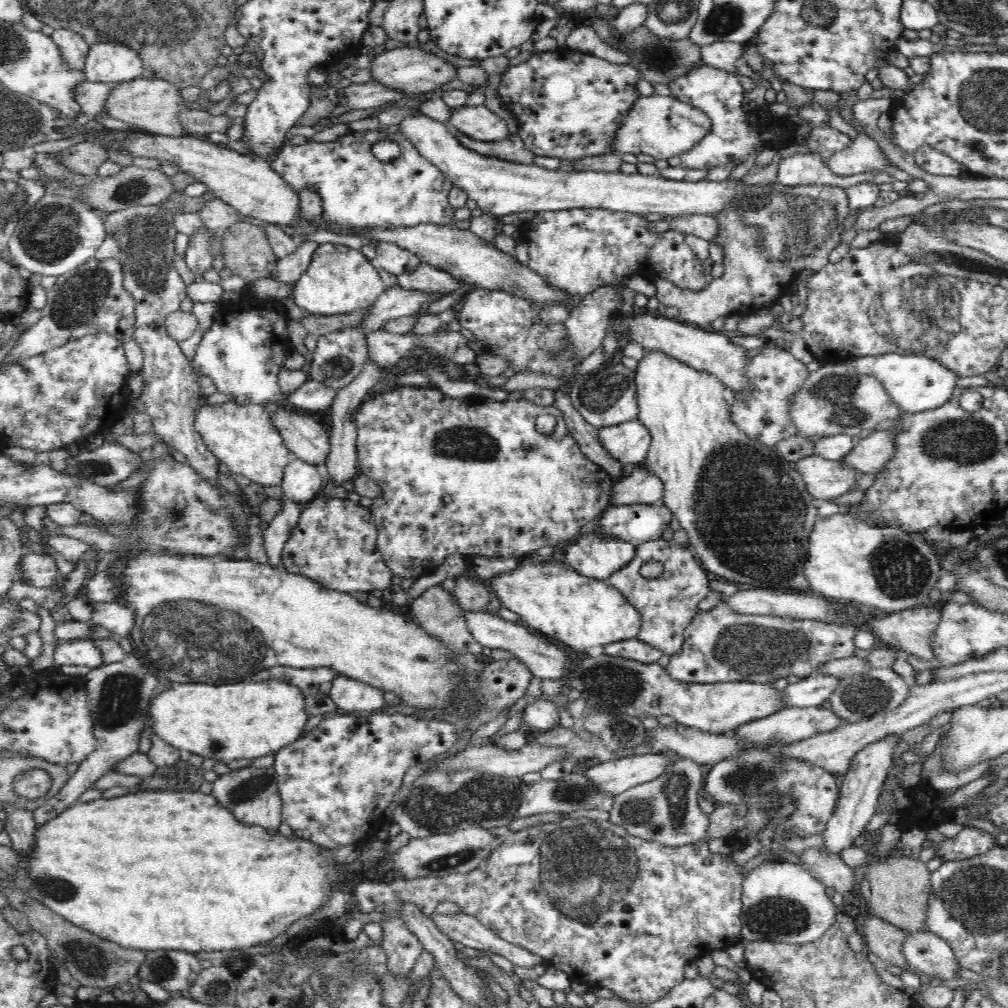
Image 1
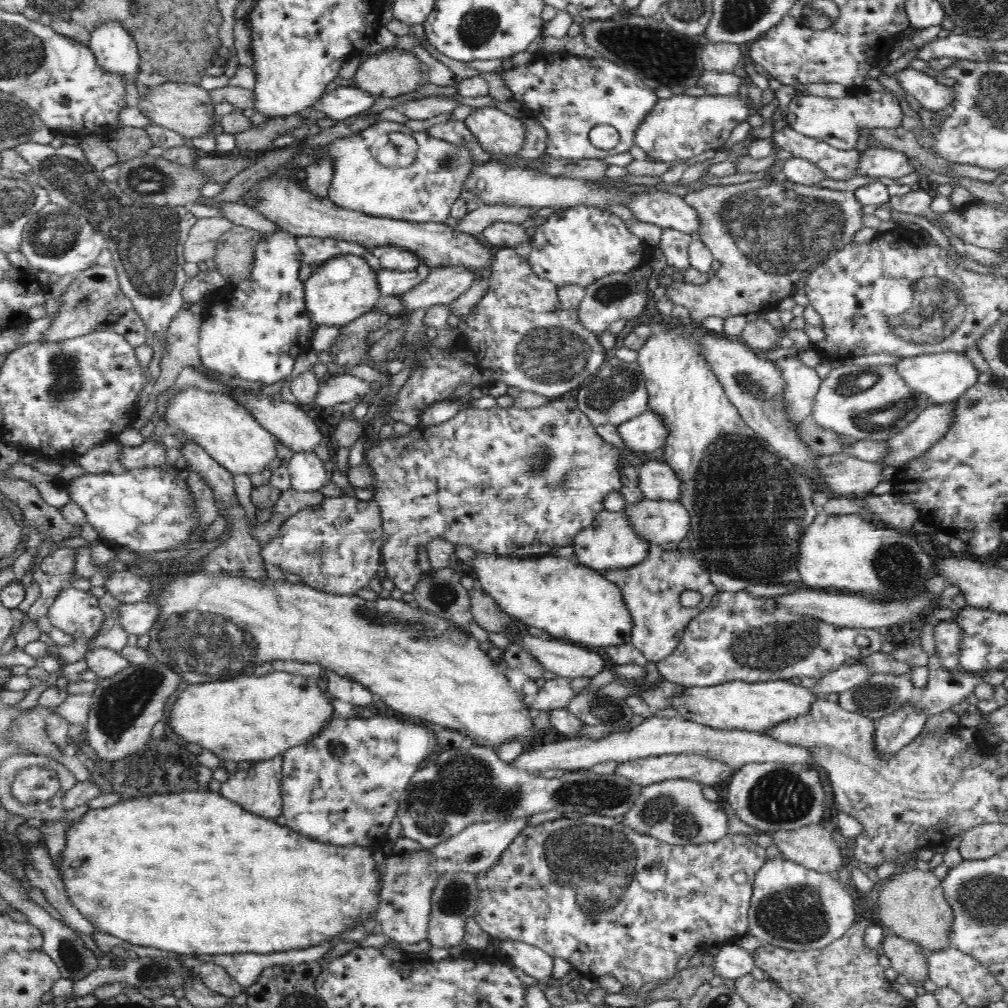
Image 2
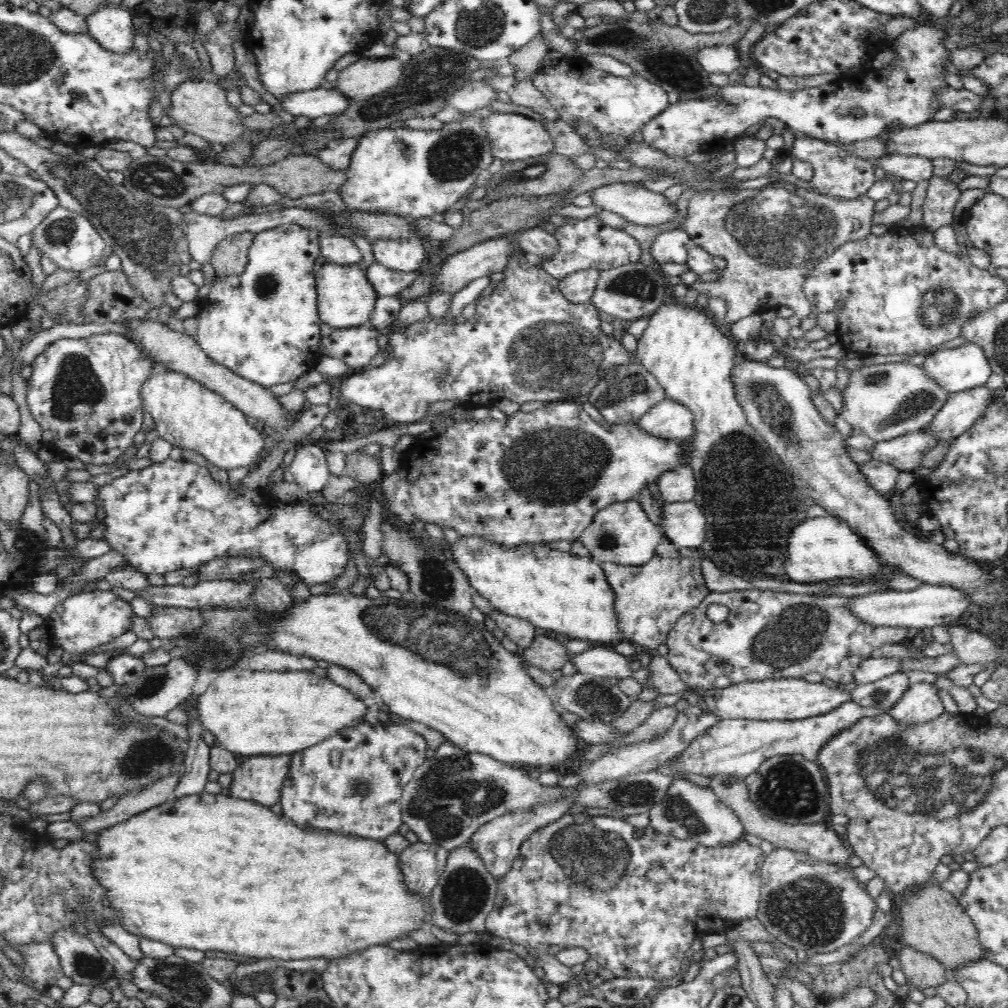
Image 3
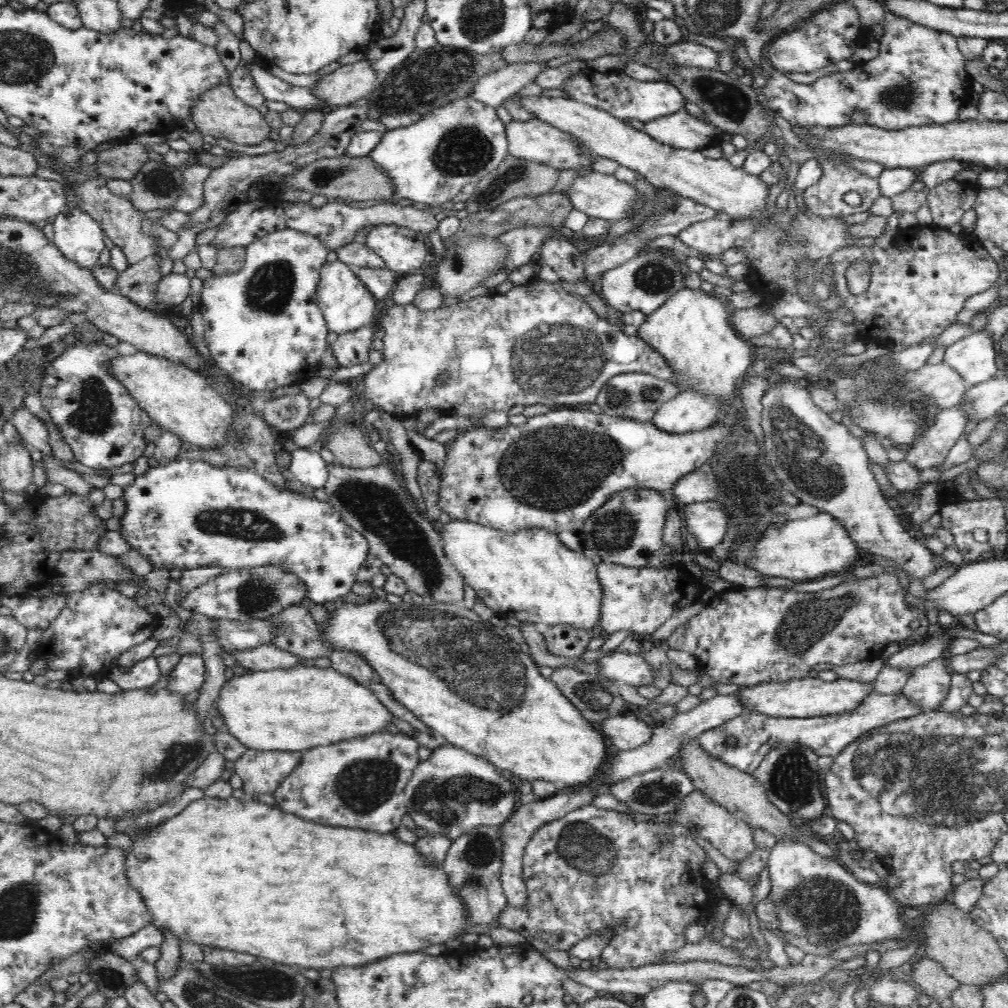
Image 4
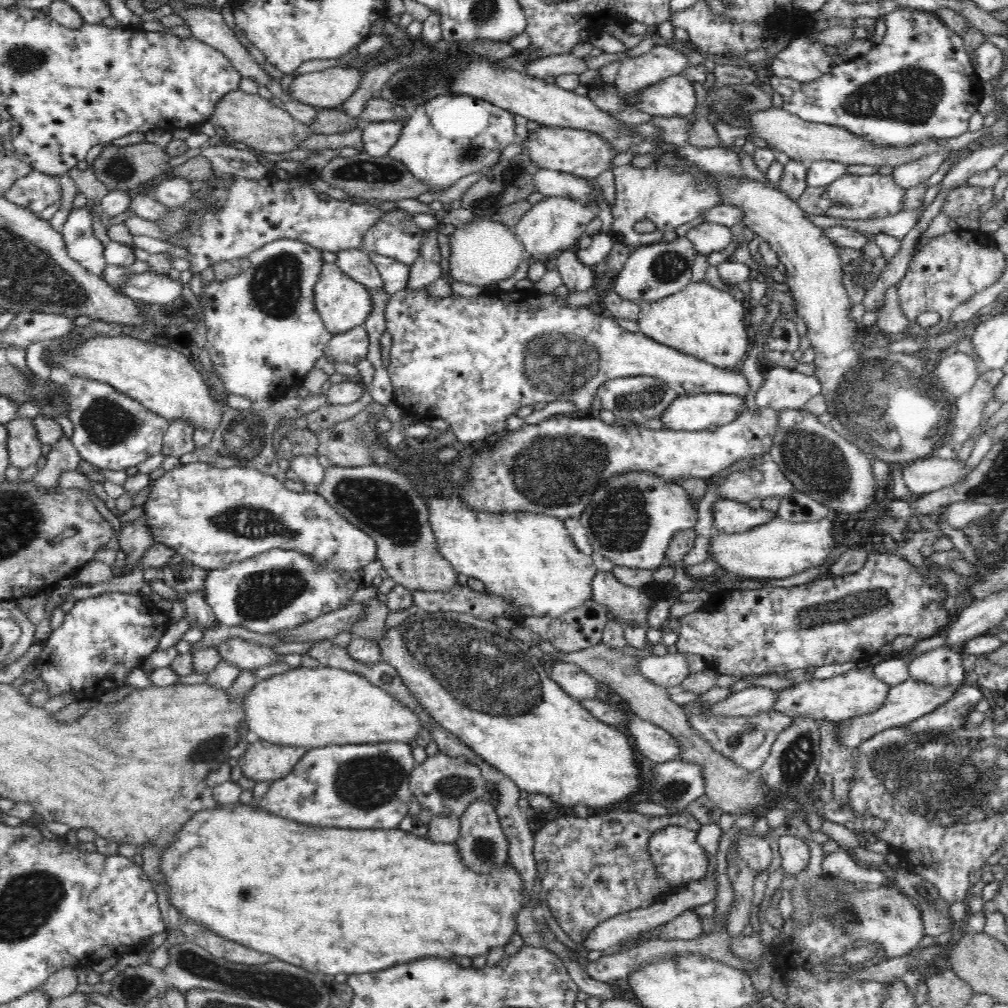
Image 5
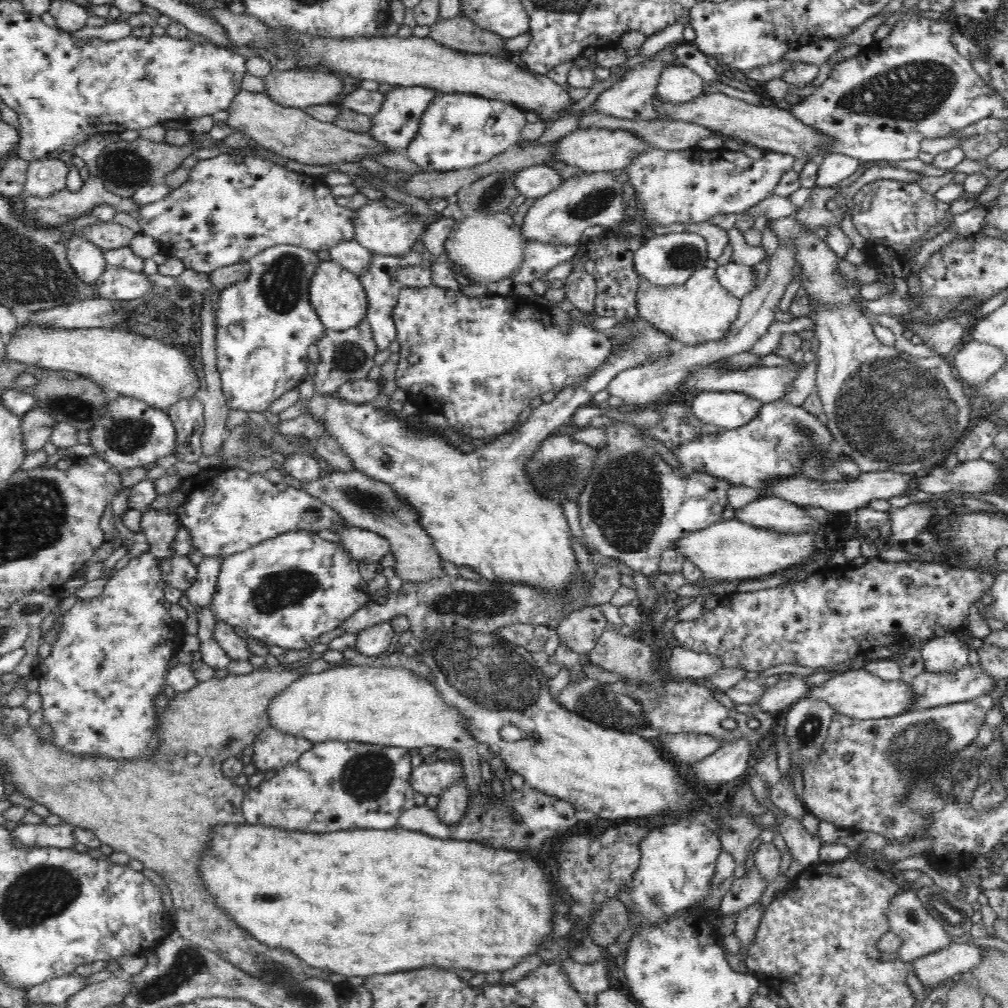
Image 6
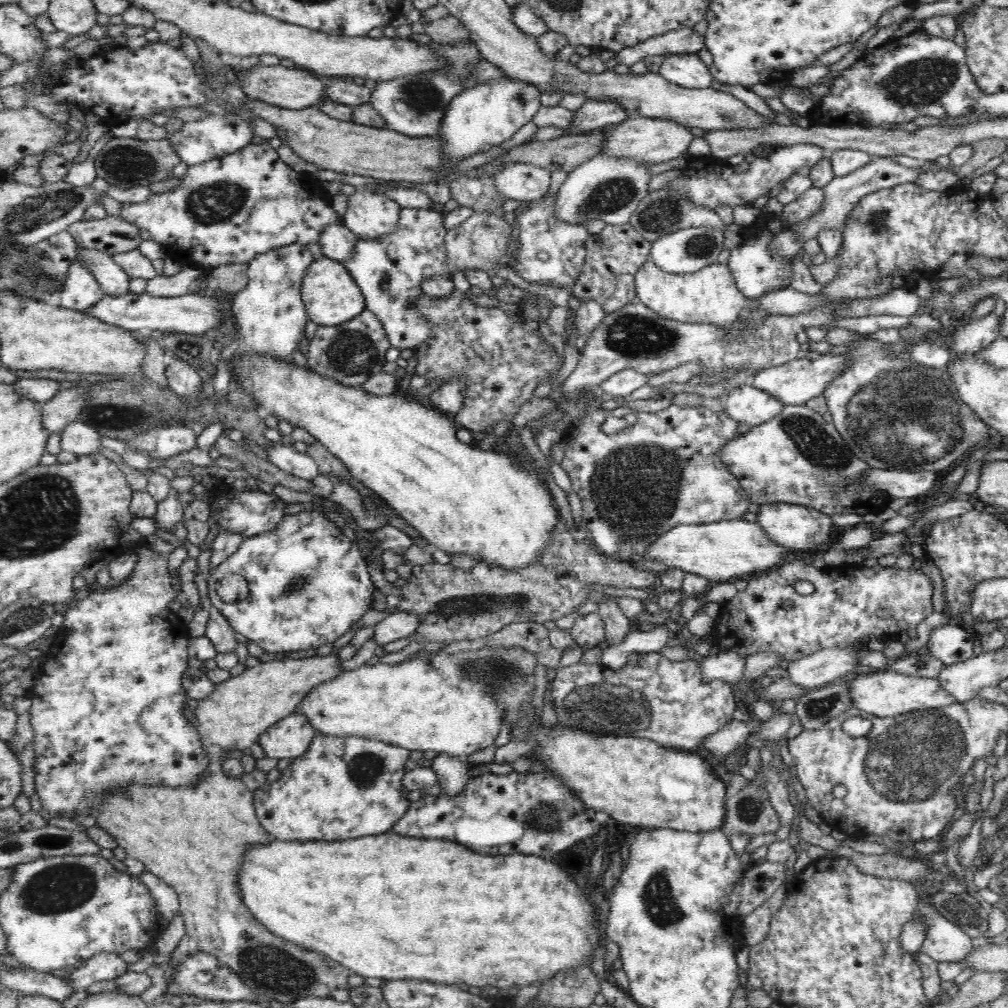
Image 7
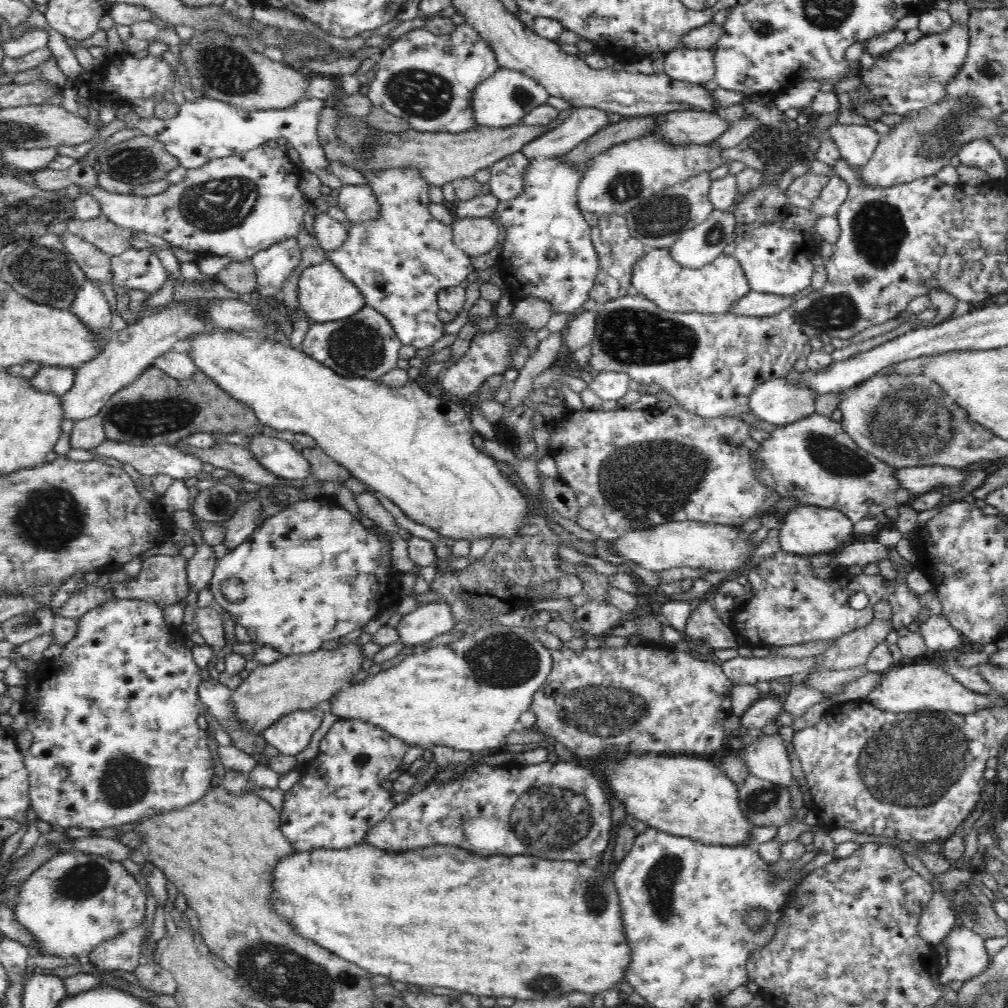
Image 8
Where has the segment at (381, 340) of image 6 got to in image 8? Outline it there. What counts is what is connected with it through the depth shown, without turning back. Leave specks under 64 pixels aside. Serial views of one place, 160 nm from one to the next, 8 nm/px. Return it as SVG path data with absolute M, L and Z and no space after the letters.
M413 166L386 168L386 170L366 172L364 177L378 199L380 214L370 222L351 224L348 220L344 221L344 226L348 229L346 242L342 242L338 250L328 252L327 258L361 290L365 305L375 308L390 321L402 346L410 346L414 349L432 347L445 334L446 325L437 317L437 312L440 310L437 303L438 290L458 286L462 280L466 280L470 272L476 269L472 266L470 257L453 243L451 225L436 220L428 211L428 205L431 203L428 197L430 184L422 178L419 170Z

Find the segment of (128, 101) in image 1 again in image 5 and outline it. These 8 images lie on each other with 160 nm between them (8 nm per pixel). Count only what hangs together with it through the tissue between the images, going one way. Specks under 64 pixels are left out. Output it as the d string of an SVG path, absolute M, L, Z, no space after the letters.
M239 88L225 94L217 102L208 121L213 126L222 126L226 130L229 139L244 142L248 147L256 151L283 154L300 149L299 143L312 135L308 124L298 122L292 118L288 111L282 107L276 107L273 101L268 101L258 94L246 94Z

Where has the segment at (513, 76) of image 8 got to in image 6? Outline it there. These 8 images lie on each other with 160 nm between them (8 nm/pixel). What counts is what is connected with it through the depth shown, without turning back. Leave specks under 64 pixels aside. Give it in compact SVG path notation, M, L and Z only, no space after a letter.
M438 92L426 107L418 132L403 154L426 172L472 168L516 146L527 122L524 114L525 110L510 102L482 98L478 94Z

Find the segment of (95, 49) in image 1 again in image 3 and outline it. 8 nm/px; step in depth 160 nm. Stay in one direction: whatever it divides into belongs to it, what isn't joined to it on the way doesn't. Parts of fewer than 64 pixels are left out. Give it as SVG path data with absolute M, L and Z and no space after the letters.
M107 5L86 20L89 35L104 50L116 54L132 50L135 26L128 9Z

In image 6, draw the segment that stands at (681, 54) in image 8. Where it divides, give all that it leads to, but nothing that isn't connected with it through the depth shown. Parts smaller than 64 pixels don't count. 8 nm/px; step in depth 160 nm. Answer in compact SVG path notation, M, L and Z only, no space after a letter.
M669 65L660 74L655 96L661 102L682 104L702 95L703 84L702 77L688 67Z

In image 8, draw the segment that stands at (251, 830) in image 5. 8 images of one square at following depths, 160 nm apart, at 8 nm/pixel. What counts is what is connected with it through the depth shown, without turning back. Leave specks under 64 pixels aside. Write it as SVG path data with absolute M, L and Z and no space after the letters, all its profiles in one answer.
M364 841L358 845L340 849L314 849L310 852L296 851L282 858L274 868L274 894L270 903L285 922L291 924L304 938L314 940L322 948L338 954L340 958L358 964L373 976L379 975L391 981L417 984L421 987L442 986L476 996L510 996L514 999L540 999L560 996L572 990L588 992L590 996L616 986L618 980L628 974L631 950L626 944L622 922L622 905L614 887L612 875L604 876L600 870L565 860L544 860L534 856L488 856L476 855L454 846L430 846L430 848L403 850L402 854L378 850Z

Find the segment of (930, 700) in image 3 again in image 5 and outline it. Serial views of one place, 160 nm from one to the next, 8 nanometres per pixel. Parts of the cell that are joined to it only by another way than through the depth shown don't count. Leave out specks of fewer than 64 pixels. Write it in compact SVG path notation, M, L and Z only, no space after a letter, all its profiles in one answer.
M945 646L929 649L914 657L909 663L909 678L916 682L925 682L934 686L952 686L963 684L965 669L962 667L962 653L957 648L946 648Z

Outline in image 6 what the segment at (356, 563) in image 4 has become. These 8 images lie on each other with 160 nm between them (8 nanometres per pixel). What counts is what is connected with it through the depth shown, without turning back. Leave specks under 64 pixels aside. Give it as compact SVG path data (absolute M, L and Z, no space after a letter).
M235 466L232 469L227 469L221 475L218 474L217 477L210 474L210 467L202 467L202 470L196 476L184 477L183 479L184 480L180 482L180 486L172 490L172 493L170 494L170 504L167 504L165 506L165 510L167 510L167 512L173 514L177 518L177 524L179 524L179 526L185 526L189 530L193 544L191 552L198 550L198 552L202 552L204 557L217 556L218 558L225 559L232 554L244 552L244 550L250 550L250 548L254 548L254 546L256 546L260 542L270 540L270 538L276 538L278 534L286 534L286 532L294 532L294 530L318 532L323 535L326 533L327 530L333 530L333 532L335 533L332 532L331 535L337 535L337 540L339 540L337 544L341 544L341 546L343 546L343 549L357 562L362 562L362 560L364 560L371 566L378 563L385 554L388 554L388 551L390 550L390 543L382 535L376 534L374 531L371 530L364 530L356 526L346 525L346 523L344 523L345 520L332 507L327 506L324 502L322 502L322 500L310 496L310 494L307 494L302 489L297 490L296 488L292 488L292 486L286 484L285 480L276 485L274 484L274 482L268 480L268 478L264 478L263 474L248 472L246 470L243 470L242 468L238 468Z

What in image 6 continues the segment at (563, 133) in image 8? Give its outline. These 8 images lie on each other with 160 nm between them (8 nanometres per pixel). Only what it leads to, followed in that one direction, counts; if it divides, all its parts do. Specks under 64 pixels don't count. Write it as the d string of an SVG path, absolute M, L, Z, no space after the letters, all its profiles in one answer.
M647 60L632 66L612 84L611 88L599 94L594 103L594 110L623 119L662 119L658 117L657 110L654 108L654 103L652 103L652 98L654 98L660 74L668 66L668 63L661 62L660 60Z

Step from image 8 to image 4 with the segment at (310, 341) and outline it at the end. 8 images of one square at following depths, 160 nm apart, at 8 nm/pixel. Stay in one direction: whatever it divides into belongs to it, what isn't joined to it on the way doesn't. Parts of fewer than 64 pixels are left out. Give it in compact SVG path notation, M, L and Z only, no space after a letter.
M368 323L358 330L339 335L338 339L331 344L334 357L338 360L339 365L351 367L368 363L376 329L374 323Z

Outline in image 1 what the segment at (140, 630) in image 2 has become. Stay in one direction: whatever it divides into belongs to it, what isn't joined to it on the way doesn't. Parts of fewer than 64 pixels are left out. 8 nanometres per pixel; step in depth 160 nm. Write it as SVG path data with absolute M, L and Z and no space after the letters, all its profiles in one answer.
M91 602L92 625L100 625L112 634L128 636L134 628L134 611L132 607L112 602Z

